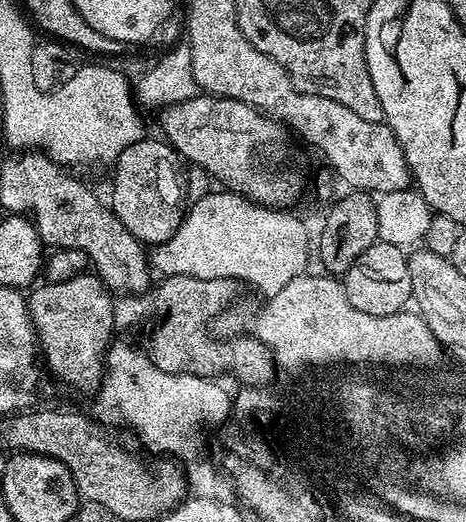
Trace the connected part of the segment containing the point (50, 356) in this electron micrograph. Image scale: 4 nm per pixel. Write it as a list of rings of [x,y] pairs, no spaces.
[[[86,272],[71,280],[45,282],[33,292],[27,298],[29,315],[37,333],[39,354],[48,373],[50,370],[59,381],[77,390],[93,390],[100,382],[102,385],[105,355],[115,338],[114,295],[105,281],[96,273]]]

